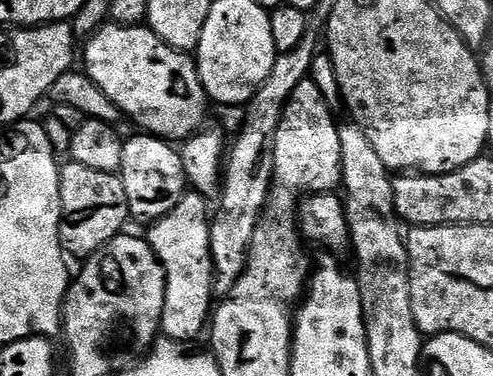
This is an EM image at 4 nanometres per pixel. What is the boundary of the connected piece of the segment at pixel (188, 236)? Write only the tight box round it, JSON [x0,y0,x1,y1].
[148,190,215,342]

